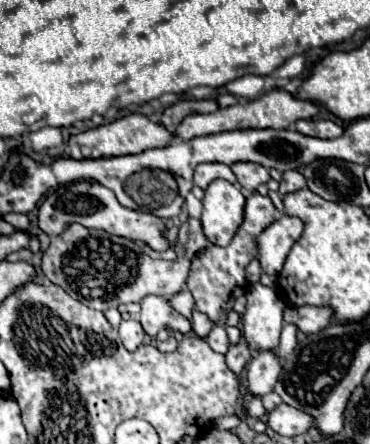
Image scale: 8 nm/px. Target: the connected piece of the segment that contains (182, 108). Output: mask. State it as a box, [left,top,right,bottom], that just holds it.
[160,100,218,130]

